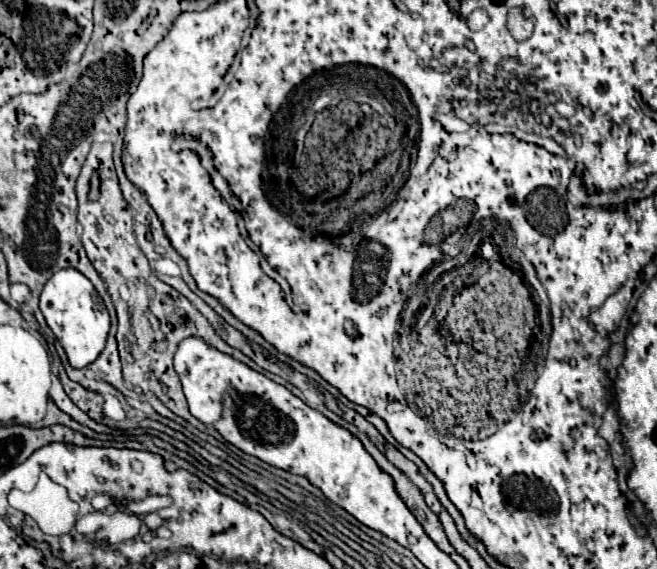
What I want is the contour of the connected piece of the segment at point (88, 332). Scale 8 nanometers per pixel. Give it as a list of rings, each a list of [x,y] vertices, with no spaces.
[[[74,268],[58,270],[46,282],[46,286],[40,294],[40,310],[46,318],[46,324],[50,326],[50,330],[62,344],[62,348],[66,350],[68,362],[74,368],[84,368],[100,356],[100,352],[106,344],[108,330],[110,330],[110,314],[108,314],[106,306],[100,304],[100,298],[96,294],[92,282],[84,274],[80,274]]]

